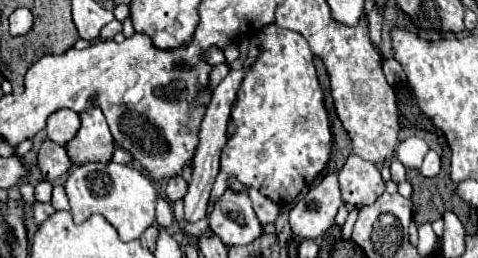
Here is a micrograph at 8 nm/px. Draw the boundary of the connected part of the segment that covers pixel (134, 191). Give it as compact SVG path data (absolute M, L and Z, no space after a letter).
M98 162L74 166L70 170L70 176L64 188L68 194L68 200L72 206L70 212L76 224L82 224L92 214L102 214L118 230L124 242L140 238L140 234L156 222L156 216L154 216L156 190L152 182L144 174L140 174L136 168L122 166L116 162L110 162L108 166L102 166Z

